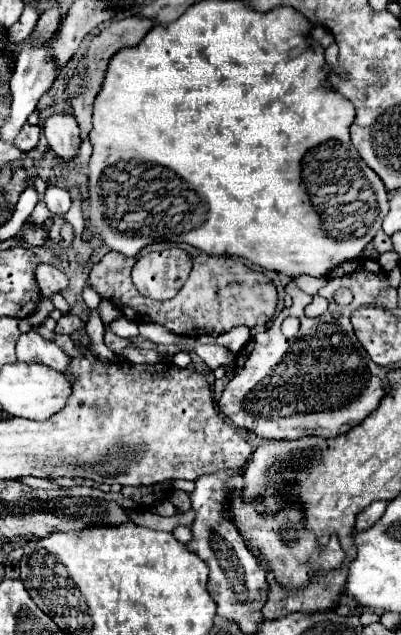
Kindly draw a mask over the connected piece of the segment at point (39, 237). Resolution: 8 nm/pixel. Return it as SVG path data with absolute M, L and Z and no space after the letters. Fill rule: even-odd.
M23 227L23 229L19 231L19 235L21 235L21 237L23 237L23 241L27 241L29 245L45 245L45 243L43 243L43 239L45 239L47 231L45 231L43 227L39 227L39 229Z

